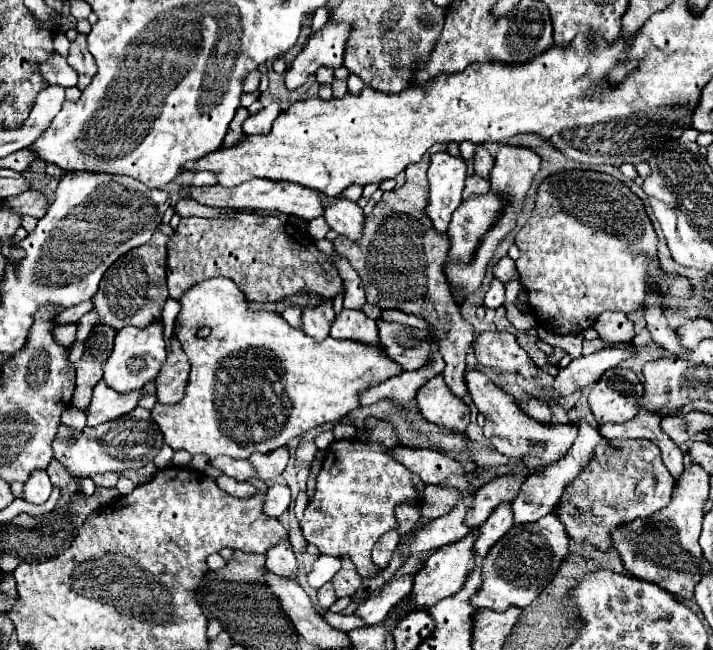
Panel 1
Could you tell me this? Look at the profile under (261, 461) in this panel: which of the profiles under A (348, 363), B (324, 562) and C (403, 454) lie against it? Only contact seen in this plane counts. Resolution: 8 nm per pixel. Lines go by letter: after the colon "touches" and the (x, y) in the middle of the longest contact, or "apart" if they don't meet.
A: touches (266, 452)
B: apart
C: apart

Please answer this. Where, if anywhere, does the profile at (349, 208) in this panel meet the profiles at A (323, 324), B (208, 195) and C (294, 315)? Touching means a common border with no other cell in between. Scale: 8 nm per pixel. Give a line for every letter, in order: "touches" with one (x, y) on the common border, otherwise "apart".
A: apart
B: touches (326, 206)
C: apart

